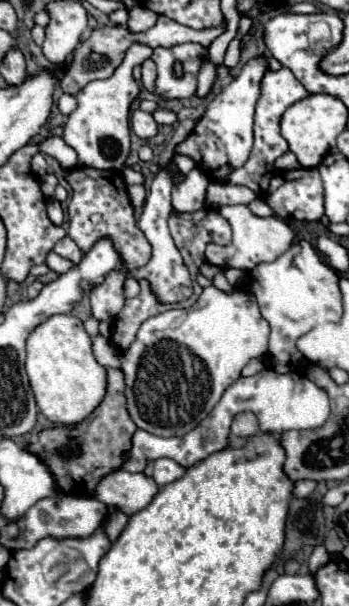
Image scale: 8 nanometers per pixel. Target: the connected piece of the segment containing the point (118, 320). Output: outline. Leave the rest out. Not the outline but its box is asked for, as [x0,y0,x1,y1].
[111,279,161,351]

